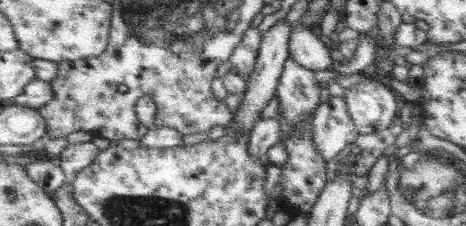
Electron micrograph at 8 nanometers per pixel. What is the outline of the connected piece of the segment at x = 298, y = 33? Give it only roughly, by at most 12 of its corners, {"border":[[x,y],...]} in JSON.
{"border":[[300,22],[290,58],[309,70],[332,70],[331,47]]}

